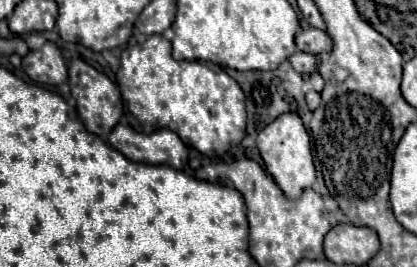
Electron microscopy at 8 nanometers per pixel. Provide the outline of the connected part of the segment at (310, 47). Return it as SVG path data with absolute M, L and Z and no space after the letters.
M317 28L299 30L295 34L295 44L301 52L309 52L309 54L317 54L317 56L327 54L331 50L331 38L327 38L327 34Z

